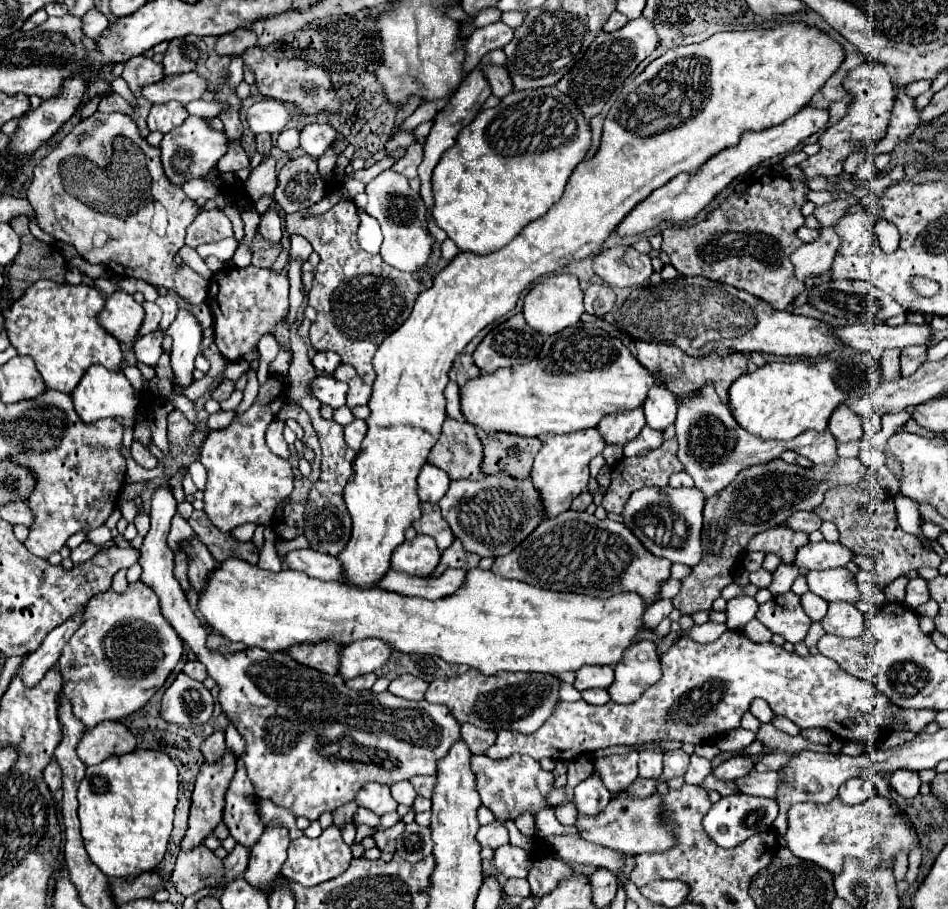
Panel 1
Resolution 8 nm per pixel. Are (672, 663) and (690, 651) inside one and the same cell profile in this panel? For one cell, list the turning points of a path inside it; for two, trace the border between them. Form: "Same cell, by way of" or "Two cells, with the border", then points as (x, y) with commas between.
Same cell, by way of (673, 658), (682, 662)

